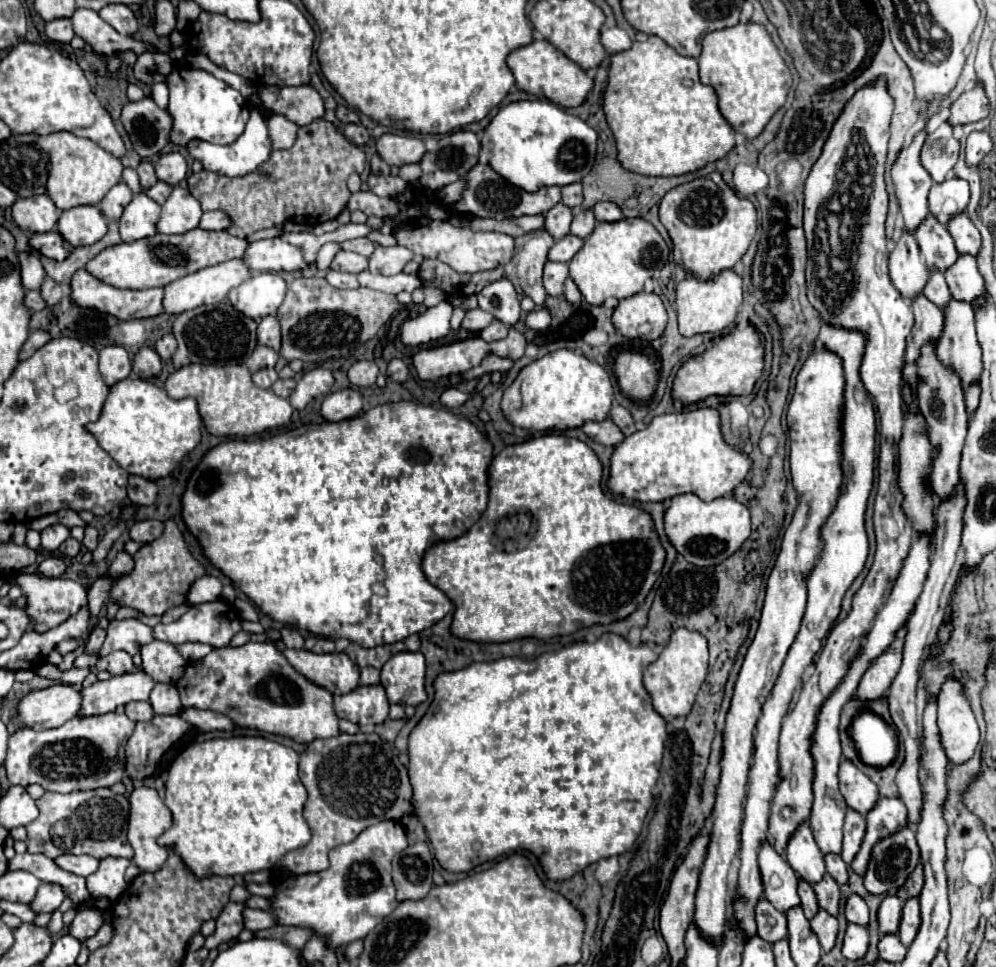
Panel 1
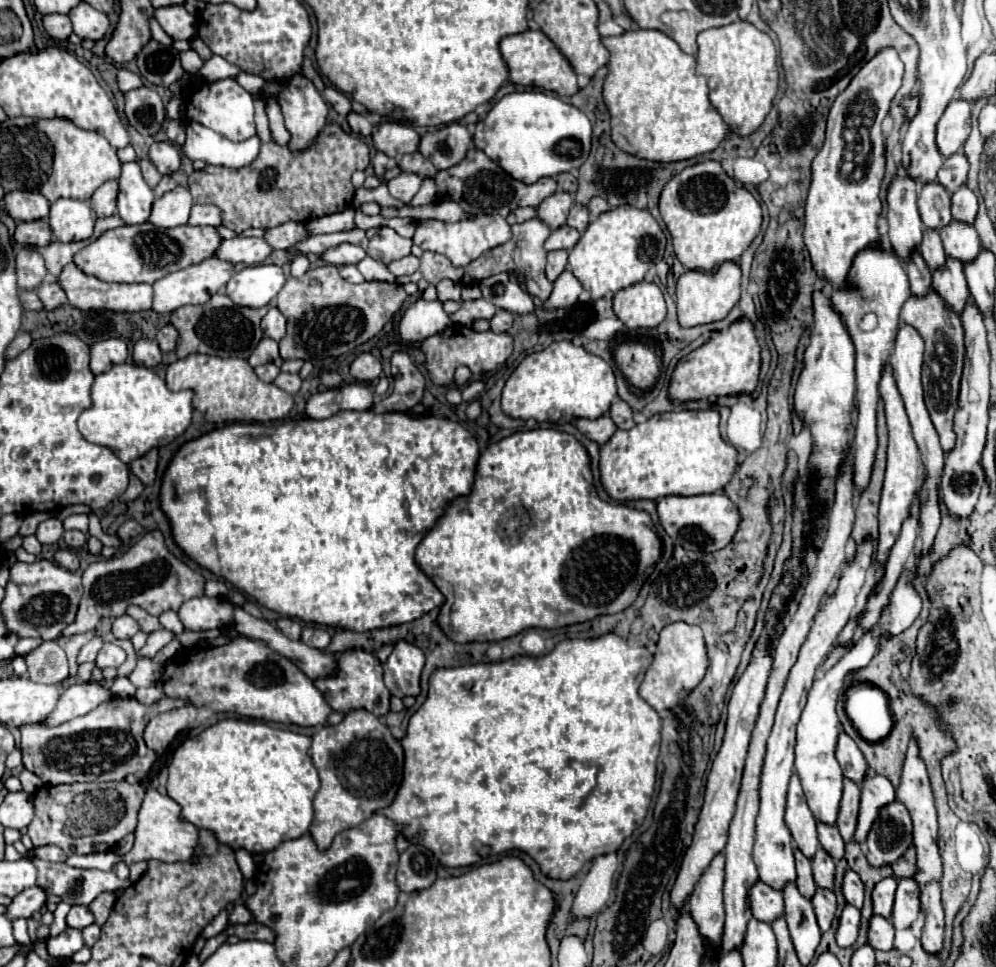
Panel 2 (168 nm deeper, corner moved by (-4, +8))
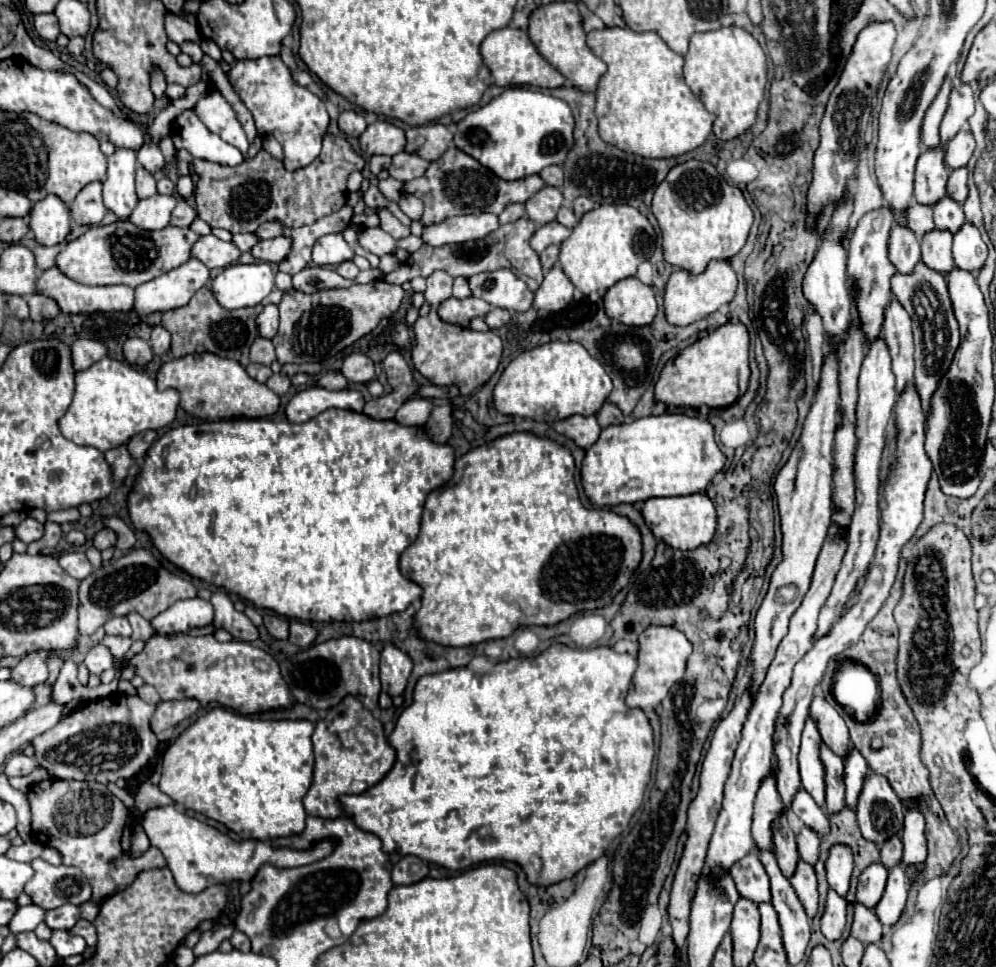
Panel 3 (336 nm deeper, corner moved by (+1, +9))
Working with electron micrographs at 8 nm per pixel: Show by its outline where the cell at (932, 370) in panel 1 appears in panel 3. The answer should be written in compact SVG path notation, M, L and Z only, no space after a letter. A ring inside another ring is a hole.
M917 264L913 274L909 276L893 276L891 280L893 296L901 302L907 314L913 320L913 336L915 336L915 388L921 398L921 408L925 416L931 412L931 396L939 386L941 376L949 370L955 350L959 346L959 324L955 320L947 280L939 272L925 268L925 264Z

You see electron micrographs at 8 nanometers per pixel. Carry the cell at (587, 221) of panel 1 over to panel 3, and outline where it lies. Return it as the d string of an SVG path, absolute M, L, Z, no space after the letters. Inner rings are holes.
M563 204L561 206L561 210L559 210L559 214L557 214L557 222L561 222L563 226L567 226L567 228L575 228L577 226L577 218L575 218L575 214L573 214L573 206L569 206L569 204Z

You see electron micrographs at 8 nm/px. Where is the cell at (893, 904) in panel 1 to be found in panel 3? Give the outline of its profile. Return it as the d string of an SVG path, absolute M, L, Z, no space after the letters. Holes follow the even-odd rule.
M877 862L873 864L873 868L865 868L857 884L857 902L873 910L885 892L885 880L887 880L887 868L883 864Z

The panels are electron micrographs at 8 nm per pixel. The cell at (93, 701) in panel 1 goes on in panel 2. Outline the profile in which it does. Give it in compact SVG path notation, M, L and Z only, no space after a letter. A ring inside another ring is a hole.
M78 683L68 687L62 697L58 699L58 705L54 707L54 713L42 721L44 725L62 725L74 717L86 715L100 703L110 699L110 689L104 683Z

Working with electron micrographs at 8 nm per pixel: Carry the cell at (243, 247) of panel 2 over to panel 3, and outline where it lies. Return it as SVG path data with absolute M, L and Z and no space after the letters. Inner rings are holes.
M201 236L201 240L193 246L193 258L201 260L205 266L225 268L227 264L235 264L241 256L241 250L233 242L223 242L217 236Z

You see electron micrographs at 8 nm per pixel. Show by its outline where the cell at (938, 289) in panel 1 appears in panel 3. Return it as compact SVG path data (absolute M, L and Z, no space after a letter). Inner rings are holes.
M913 204L907 210L907 226L915 232L915 236L929 234L935 228L935 224L933 224L933 210L929 206Z

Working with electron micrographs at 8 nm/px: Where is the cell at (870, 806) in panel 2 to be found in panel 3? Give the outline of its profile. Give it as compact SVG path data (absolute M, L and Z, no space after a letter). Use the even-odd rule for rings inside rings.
M851 748L849 756L845 758L845 776L843 776L843 782L847 788L845 802L847 802L849 810L857 808L857 802L859 802L867 776L869 776L869 766L865 764L865 758L855 748Z

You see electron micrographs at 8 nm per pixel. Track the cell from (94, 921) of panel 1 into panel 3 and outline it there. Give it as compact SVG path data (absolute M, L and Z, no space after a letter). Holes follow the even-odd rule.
M63 904L61 908L47 910L45 924L51 930L71 930L79 920L79 908L75 904Z

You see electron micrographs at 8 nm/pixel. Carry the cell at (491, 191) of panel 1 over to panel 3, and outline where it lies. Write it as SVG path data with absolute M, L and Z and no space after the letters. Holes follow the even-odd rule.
M449 146L445 156L441 156L441 160L435 160L429 164L425 176L405 184L405 192L415 196L421 194L421 200L425 202L425 214L421 218L421 224L429 226L459 214L481 214L481 212L501 214L507 204L513 204L513 202L525 204L543 186L545 182L541 180L541 176L529 176L515 182L501 180L489 168L481 166L473 156L465 154L461 148Z

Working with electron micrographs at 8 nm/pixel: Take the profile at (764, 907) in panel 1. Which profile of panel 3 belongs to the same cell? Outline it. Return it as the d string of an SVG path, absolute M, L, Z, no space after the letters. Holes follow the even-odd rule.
M751 852L749 856L745 856L737 864L733 864L729 874L735 880L741 898L747 898L757 906L763 902L771 902L769 876L767 876L757 852Z

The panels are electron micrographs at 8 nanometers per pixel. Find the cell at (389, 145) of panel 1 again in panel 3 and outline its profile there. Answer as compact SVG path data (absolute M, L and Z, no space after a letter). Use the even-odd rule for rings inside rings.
M375 122L371 126L367 126L367 130L359 136L359 144L361 150L367 152L369 156L373 154L387 154L387 156L395 156L397 152L405 150L405 132L391 124L391 122Z

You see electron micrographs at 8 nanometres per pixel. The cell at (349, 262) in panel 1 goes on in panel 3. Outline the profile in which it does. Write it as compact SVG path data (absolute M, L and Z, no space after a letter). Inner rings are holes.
M341 234L321 236L321 240L317 240L313 246L313 262L317 266L337 266L345 260L351 260L353 256L353 248L343 240Z

